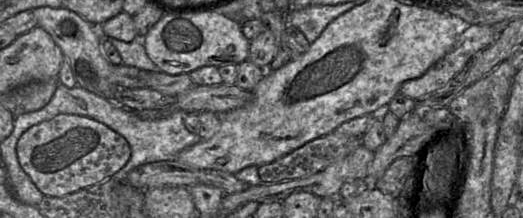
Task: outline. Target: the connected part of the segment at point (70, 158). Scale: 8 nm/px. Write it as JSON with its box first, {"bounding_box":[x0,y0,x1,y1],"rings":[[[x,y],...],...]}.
{"bounding_box":[16,114,131,197],"rings":[[[59,114],[30,127],[19,138],[16,152],[25,173],[50,197],[63,197],[109,179],[131,156],[123,136],[94,119],[73,114]]]}

